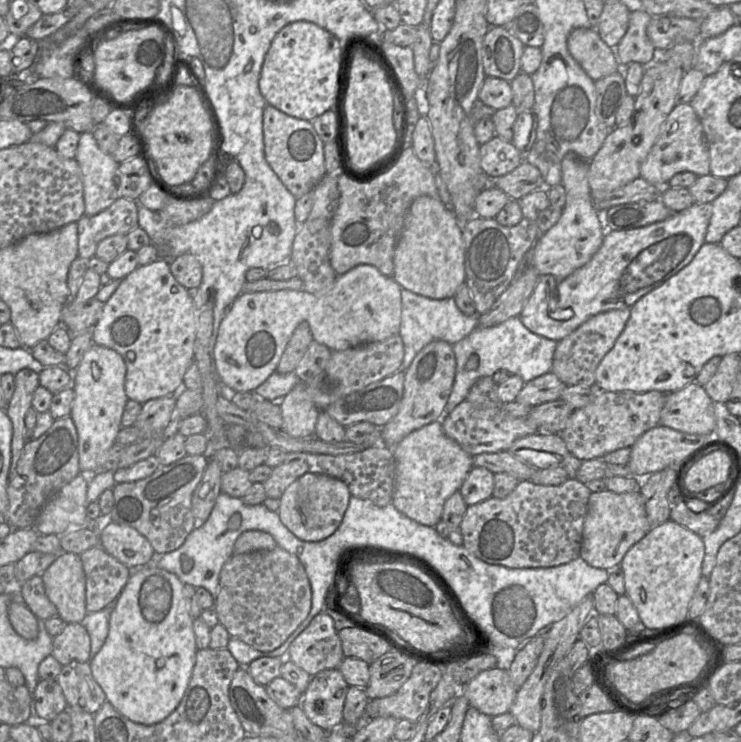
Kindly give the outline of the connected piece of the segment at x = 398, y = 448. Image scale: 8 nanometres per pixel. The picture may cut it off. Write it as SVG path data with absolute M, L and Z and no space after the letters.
M435 421L404 437L394 448L395 488L391 503L404 516L434 527L442 516L445 501L457 492L473 467L473 457L448 438L441 421Z

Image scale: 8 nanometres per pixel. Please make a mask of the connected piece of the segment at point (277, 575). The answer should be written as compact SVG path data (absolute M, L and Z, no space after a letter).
M276 546L270 551L232 555L223 565L215 600L218 623L235 637L262 652L280 647L306 619L312 591L304 566L297 556Z

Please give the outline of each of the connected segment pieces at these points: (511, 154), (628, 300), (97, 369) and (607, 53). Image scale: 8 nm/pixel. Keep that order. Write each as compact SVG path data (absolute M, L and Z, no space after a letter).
M494 135L480 145L480 166L490 178L504 176L522 163L522 155L512 142Z
M694 203L667 219L630 230L607 230L599 250L584 266L564 278L539 275L520 319L531 332L561 341L590 317L631 308L642 296L684 268L705 243L711 203Z
M92 344L84 353L78 367L73 372L72 388L75 398L70 416L78 434L78 453L80 474L91 475L98 471L105 459L106 453L116 443L116 436L122 428L121 420L128 398L125 393L126 364L122 356L111 348Z
M576 28L567 38L567 48L587 75L594 81L620 70L621 64L599 37L595 28Z

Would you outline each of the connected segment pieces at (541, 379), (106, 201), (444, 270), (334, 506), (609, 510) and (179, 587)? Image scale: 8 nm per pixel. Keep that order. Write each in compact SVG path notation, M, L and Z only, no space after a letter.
M549 372L525 383L514 401L529 407L555 401L560 399L566 386L554 373Z
M91 131L80 134L75 160L82 173L84 215L96 215L119 198L117 170L120 163L99 148Z
M422 195L411 203L395 246L393 264L392 278L401 288L431 299L454 297L458 287L465 282L465 243L462 224L451 208L445 206L438 197Z
M305 473L290 483L279 498L277 513L281 522L303 541L321 541L339 527L351 497L347 485L340 479L315 473Z
M604 490L591 493L583 526L580 557L592 567L606 570L620 567L627 551L650 530L645 501L640 492L618 494Z
M151 564L132 570L131 576L125 587L113 603L107 638L99 652L89 662L92 676L104 691L106 701L108 701L124 717L138 724L153 725L163 721L178 707L191 679L196 662L196 653L198 651L193 630L193 620L194 619L188 611L187 601L184 597L184 584L176 575Z

